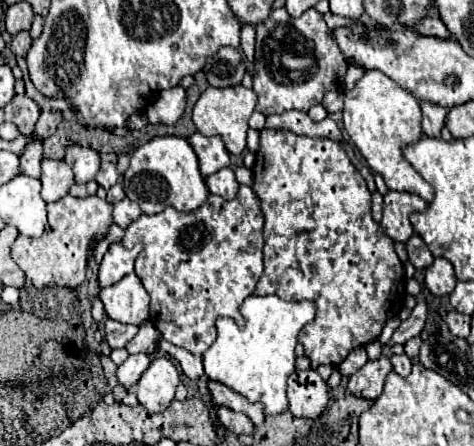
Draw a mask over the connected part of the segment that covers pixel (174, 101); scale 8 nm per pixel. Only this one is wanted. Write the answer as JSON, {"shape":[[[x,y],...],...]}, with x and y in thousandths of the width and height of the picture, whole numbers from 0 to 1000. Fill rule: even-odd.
{"shape":[[[365,195],[352,204],[335,204],[323,231],[310,235],[310,262],[314,276],[352,276],[365,280],[390,244],[390,200],[386,195]]]}

